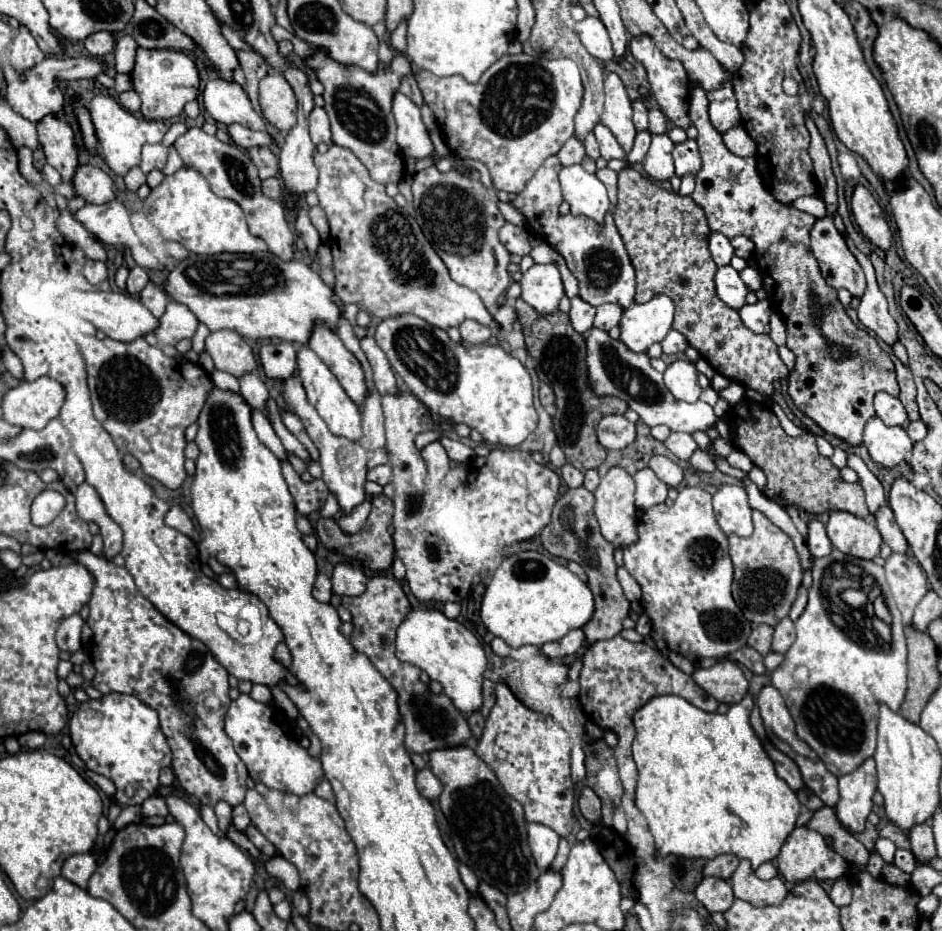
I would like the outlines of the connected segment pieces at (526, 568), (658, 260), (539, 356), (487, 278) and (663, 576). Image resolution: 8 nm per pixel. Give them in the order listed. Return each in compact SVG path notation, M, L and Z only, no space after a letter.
M523 551L507 557L495 571L481 605L483 625L511 647L557 641L573 629L585 627L595 613L593 593L585 581L565 565L537 553Z
M625 167L619 171L619 203L615 207L615 225L621 231L623 243L627 247L627 253L631 257L633 269L637 273L637 293L635 303L647 303L655 295L667 295L675 303L675 321L673 329L679 331L687 343L699 351L699 355L721 375L727 379L757 389L763 395L773 393L773 381L787 377L789 369L777 355L777 345L767 333L753 333L749 331L735 309L721 303L721 299L715 293L713 287L713 271L717 271L717 265L713 263L713 257L709 255L709 249L705 247L705 235L709 235L707 219L693 203L691 197L681 197L679 193L665 191L651 183L649 179L641 177L633 167Z
M521 297L513 303L517 311L517 321L523 327L527 351L535 361L535 371L543 383L547 383L555 391L555 407L557 413L553 417L557 445L563 449L567 463L577 467L579 471L597 469L605 461L605 447L597 441L597 423L605 415L625 415L627 403L623 399L613 397L597 397L587 385L585 371L585 339L577 331L573 331L569 323L569 315L563 311L555 311L549 315L537 315L533 307L529 307Z
M435 165L415 173L413 177L413 205L423 217L423 231L431 241L435 253L443 259L453 281L475 291L487 309L491 309L499 295L511 285L507 273L509 251L499 243L497 231L505 223L497 209L497 191L485 189L479 173L471 177L459 175L455 169L439 173Z
M683 487L671 507L659 503L643 513L639 515L639 541L623 551L623 559L625 569L637 579L643 589L641 603L645 605L653 629L663 633L671 651L677 651L685 657L691 655L695 659L721 657L745 647L751 623L745 619L745 615L741 615L741 609L731 597L733 565L729 559L729 541L715 521L711 493L701 487Z

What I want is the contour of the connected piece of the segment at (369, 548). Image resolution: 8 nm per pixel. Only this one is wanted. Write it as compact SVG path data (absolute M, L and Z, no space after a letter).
M383 493L381 495L375 495L371 499L373 507L371 507L371 513L369 513L369 519L367 523L363 525L363 529L355 535L349 535L349 533L341 533L341 527L333 521L333 517L329 519L319 519L317 521L317 527L315 527L315 533L319 537L319 541L329 549L329 551L339 551L341 555L345 555L347 559L353 559L353 561L359 561L363 563L367 569L371 571L387 571L393 563L393 539L391 539L391 531L389 531L389 519L391 519L391 513L393 513L393 501L387 499Z

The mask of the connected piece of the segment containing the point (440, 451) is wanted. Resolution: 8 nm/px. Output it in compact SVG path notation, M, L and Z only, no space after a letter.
M433 441L429 445L425 445L421 449L421 457L425 459L427 463L427 483L429 485L437 485L443 481L445 473L449 471L449 457L447 457L447 451L443 449L443 445L439 441Z

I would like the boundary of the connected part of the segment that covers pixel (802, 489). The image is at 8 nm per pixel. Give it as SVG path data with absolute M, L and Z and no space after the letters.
M747 399L731 405L725 419L735 433L735 447L743 451L753 461L753 465L763 469L767 477L763 493L771 501L779 503L781 507L795 505L799 511L807 511L811 515L821 515L825 511L847 511L863 519L869 517L863 489L857 483L845 483L839 477L839 469L833 467L827 457L819 455L815 447L815 437L811 433L789 437L781 429L773 411Z

